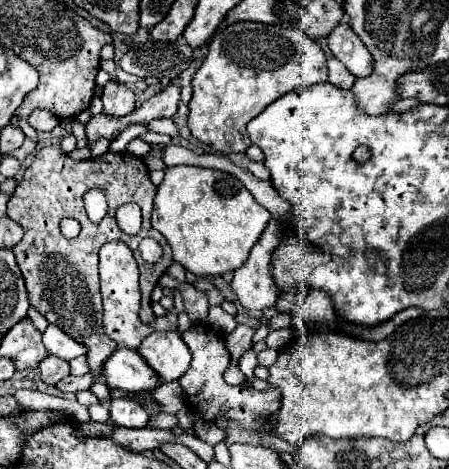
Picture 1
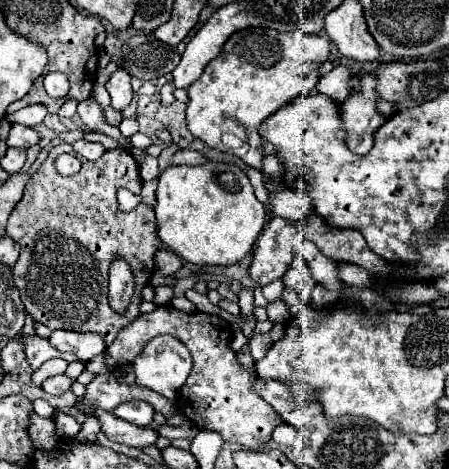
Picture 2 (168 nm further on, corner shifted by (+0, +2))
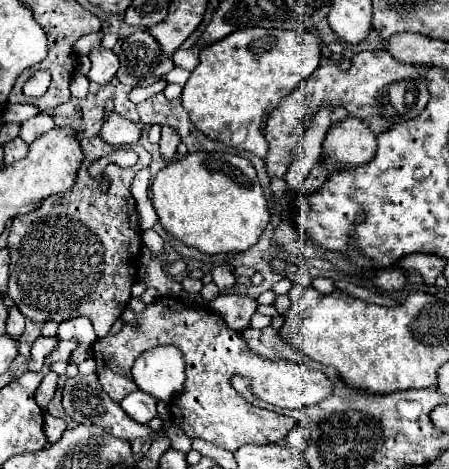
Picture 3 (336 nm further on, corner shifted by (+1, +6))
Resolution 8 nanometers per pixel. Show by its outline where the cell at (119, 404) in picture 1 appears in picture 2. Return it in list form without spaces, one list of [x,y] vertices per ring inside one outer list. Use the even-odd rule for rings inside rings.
[[[134,400],[134,402],[124,402],[120,404],[114,414],[126,422],[132,422],[136,426],[150,426],[152,422],[152,416],[154,416],[154,408],[148,404],[148,402],[140,402],[140,400]]]

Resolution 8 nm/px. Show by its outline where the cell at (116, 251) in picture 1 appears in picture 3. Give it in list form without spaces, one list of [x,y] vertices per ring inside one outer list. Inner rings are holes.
[[[162,296],[147,305],[141,314],[137,314],[135,326],[123,324],[119,333],[98,338],[97,344],[93,344],[99,382],[115,402],[135,390],[131,378],[131,366],[135,358],[157,344],[175,344],[185,354],[187,380],[183,392],[171,402],[173,422],[181,426],[185,434],[203,438],[229,452],[237,452],[245,444],[259,446],[281,442],[295,426],[293,418],[289,416],[255,408],[231,386],[233,372],[237,372],[237,360],[241,360],[241,348],[245,348],[243,336],[227,328],[225,320],[221,320],[217,312],[211,312],[205,307],[188,306],[181,299],[171,296]]]

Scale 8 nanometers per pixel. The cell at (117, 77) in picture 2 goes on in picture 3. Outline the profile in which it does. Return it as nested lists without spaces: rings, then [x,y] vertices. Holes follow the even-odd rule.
[[[99,46],[97,50],[93,50],[89,54],[89,60],[91,60],[91,70],[89,70],[87,78],[91,82],[107,84],[107,82],[111,82],[117,76],[119,58],[111,50],[105,50],[105,48]]]

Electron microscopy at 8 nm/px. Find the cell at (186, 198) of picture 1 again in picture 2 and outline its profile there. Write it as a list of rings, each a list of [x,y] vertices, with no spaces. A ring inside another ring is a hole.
[[[206,162],[202,166],[168,166],[156,188],[158,236],[190,264],[228,266],[252,252],[264,224],[264,206],[254,196],[248,176],[238,166]]]

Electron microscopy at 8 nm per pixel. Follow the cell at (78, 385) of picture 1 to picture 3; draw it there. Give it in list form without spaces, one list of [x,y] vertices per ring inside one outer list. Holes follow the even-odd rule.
[[[49,372],[49,374],[43,378],[41,386],[39,386],[37,392],[35,392],[35,402],[37,402],[41,408],[45,408],[47,402],[53,398],[53,394],[55,394],[55,390],[57,390],[57,382],[59,382],[59,374],[55,374],[55,372]]]

